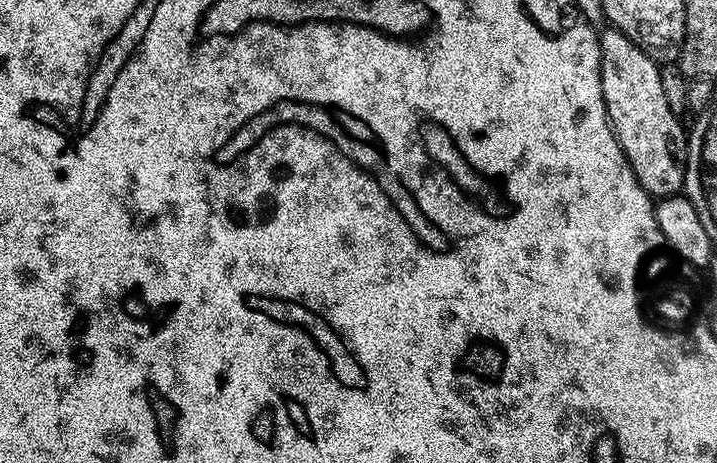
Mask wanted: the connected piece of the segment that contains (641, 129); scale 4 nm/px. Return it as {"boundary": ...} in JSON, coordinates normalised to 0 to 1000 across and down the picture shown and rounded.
{"boundary":[[[848,56],[835,71],[837,166],[848,261],[884,367],[887,389],[911,428],[944,421],[955,404],[957,276],[932,227],[922,149],[873,73]]]}

